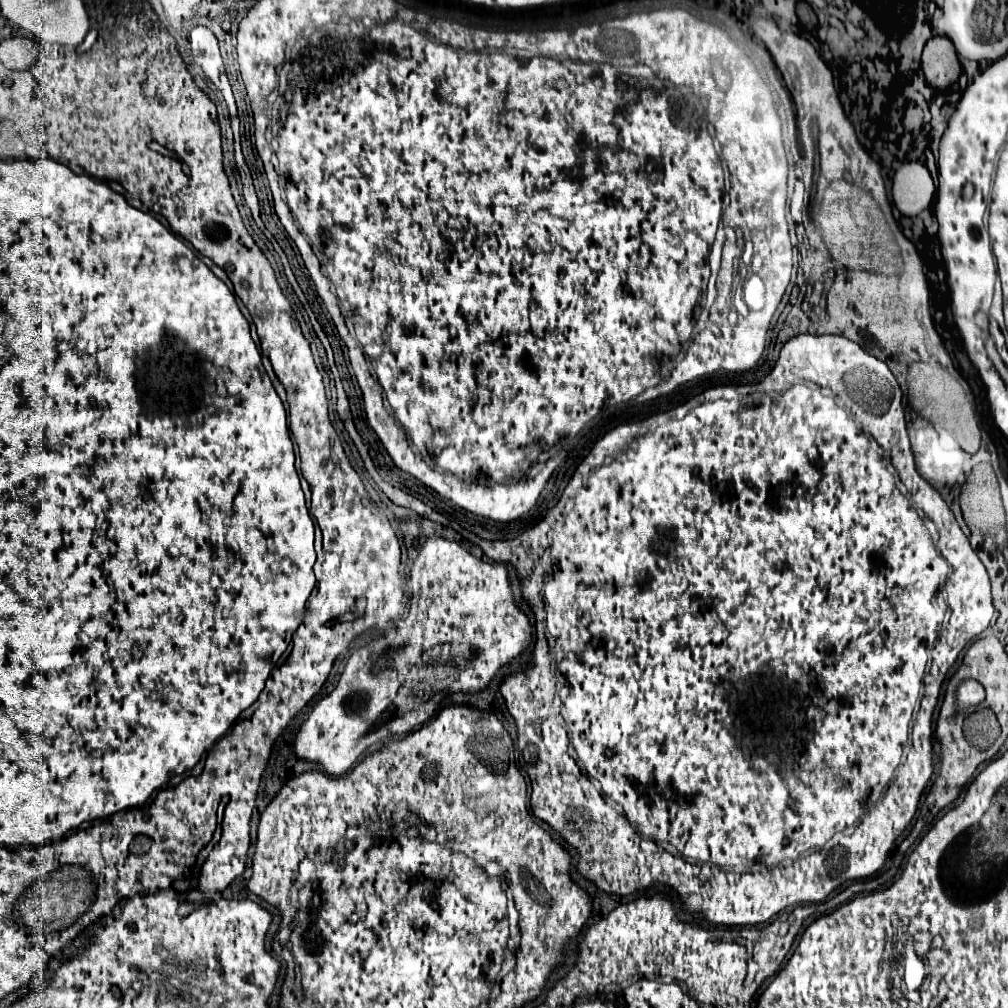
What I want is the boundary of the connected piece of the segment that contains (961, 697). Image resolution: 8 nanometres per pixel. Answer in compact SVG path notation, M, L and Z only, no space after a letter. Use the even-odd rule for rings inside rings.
M966 678L966 682L958 686L954 698L956 698L956 714L964 714L968 708L978 706L982 702L984 688L980 686L980 682L974 682L974 678Z

